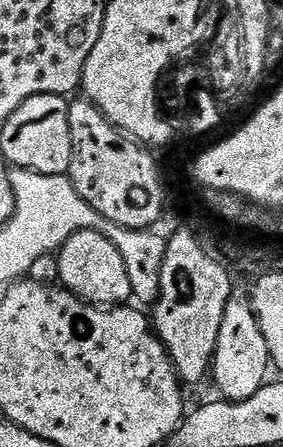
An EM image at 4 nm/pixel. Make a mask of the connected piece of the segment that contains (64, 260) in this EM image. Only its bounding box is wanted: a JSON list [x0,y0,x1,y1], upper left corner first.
[56,230,133,306]

